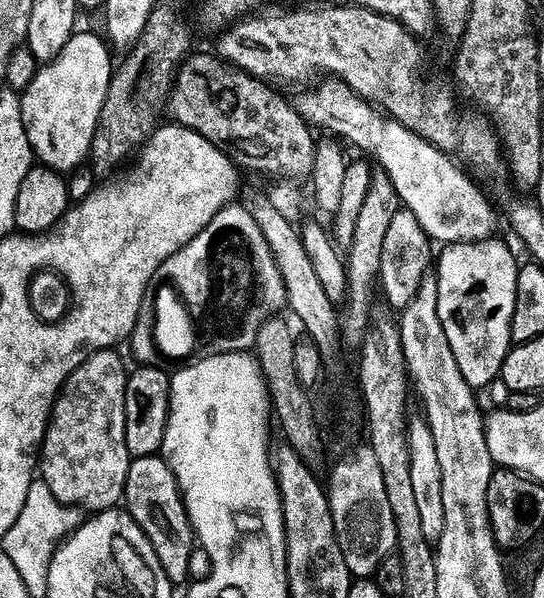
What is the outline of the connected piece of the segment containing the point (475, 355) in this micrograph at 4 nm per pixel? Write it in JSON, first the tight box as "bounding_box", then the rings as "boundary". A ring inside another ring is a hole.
{"bounding_box":[437,241,522,388],"boundary":[[[496,241],[445,245],[440,250],[441,254],[440,251],[438,254],[438,264],[440,260],[440,272],[438,271],[437,277],[438,314],[446,330],[447,339],[450,340],[458,368],[473,388],[488,386],[492,381],[495,383],[499,379],[502,364],[514,345],[512,321],[518,296],[518,276],[522,266],[521,263],[516,263],[516,258],[506,243]]]}

